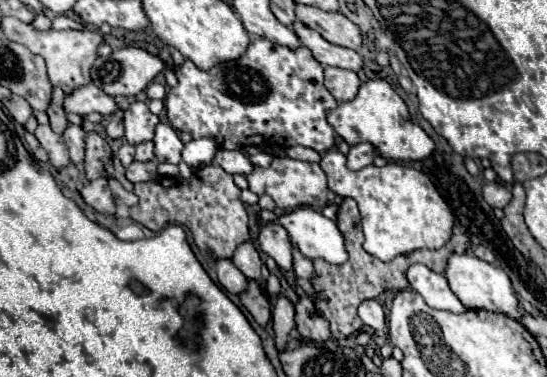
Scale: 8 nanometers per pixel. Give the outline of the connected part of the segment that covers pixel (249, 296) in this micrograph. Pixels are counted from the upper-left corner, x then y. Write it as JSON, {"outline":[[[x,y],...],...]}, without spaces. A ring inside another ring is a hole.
{"outline":[[[249,280],[247,290],[239,294],[239,300],[241,300],[241,304],[249,310],[249,314],[255,318],[255,322],[261,320],[259,324],[265,324],[263,320],[269,320],[269,318],[271,318],[269,298],[263,294],[261,286],[257,284],[257,280]]]}

